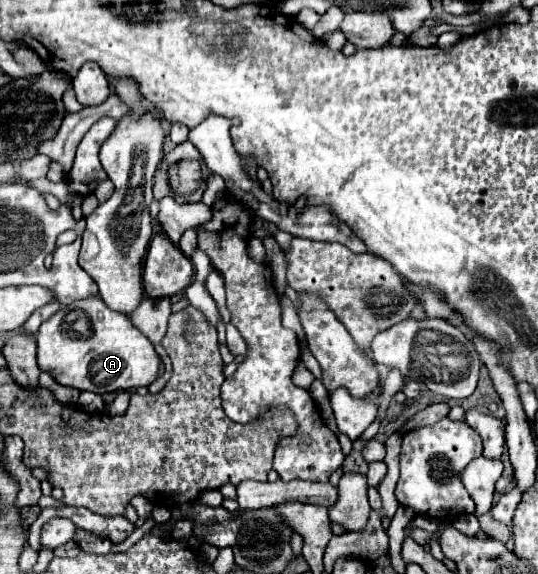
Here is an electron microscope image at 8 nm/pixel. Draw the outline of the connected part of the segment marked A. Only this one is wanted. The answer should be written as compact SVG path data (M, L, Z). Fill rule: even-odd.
M99 297L65 305L41 323L37 331L37 363L41 371L49 373L57 383L93 393L151 385L159 369L159 357L149 339L129 323L127 315L111 311ZM81 321L91 329L91 333L83 333L89 337L73 339L63 331L63 325L81 325Z

